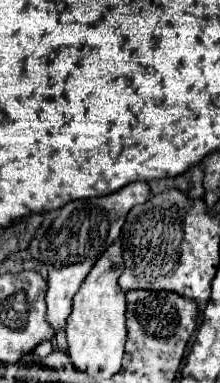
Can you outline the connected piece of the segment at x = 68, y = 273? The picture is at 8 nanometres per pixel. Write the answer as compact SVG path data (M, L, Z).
M131 182L115 194L107 194L101 198L77 200L69 202L59 210L59 216L53 220L49 230L45 232L39 252L41 260L47 266L47 320L59 330L65 326L65 318L71 312L71 298L79 290L87 272L93 268L95 260L117 240L125 216L137 204L143 204L149 198L147 182Z

